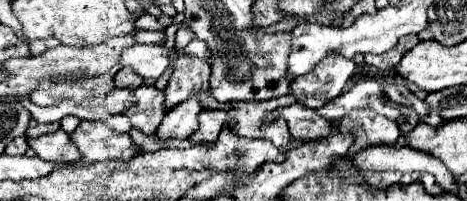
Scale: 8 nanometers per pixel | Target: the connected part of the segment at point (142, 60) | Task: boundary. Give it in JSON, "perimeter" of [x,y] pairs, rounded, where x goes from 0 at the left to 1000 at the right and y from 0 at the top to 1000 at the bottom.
{"perimeter":[[[285,224],[285,244],[263,254],[259,323],[276,323],[306,393],[340,393],[345,363],[366,323],[383,244],[358,244],[349,224]]]}

